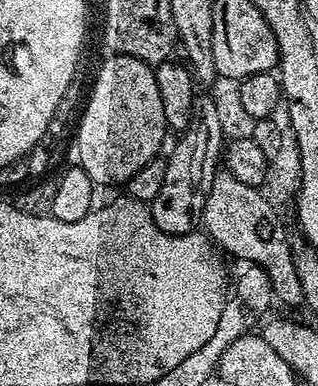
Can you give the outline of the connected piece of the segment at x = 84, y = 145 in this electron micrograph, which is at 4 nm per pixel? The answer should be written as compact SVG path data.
M111 54L110 59L102 63L98 76L94 79L94 88L90 91L90 100L86 108L81 108L78 127L78 159L77 166L88 173L88 177L95 185L102 183L118 183L124 185L148 161L163 150L162 142L168 136L168 128L164 121L164 105L160 105L160 89L156 89L154 67L140 61L136 57Z

